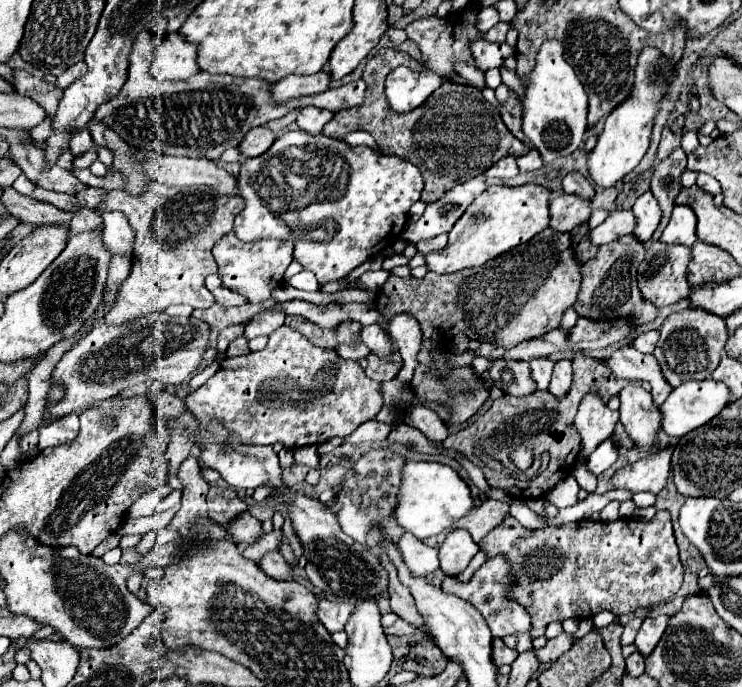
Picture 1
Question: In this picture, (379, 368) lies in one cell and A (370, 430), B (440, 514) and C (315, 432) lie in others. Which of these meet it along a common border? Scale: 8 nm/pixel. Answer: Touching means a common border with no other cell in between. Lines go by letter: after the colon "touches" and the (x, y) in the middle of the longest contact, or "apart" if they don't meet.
A: apart
B: apart
C: touches (371, 378)

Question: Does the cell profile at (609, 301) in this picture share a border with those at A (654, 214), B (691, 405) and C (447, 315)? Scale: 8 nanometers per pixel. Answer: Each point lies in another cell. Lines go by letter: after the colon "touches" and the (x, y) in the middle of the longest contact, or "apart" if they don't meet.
A: touches (637, 240)
B: apart
C: touches (579, 286)

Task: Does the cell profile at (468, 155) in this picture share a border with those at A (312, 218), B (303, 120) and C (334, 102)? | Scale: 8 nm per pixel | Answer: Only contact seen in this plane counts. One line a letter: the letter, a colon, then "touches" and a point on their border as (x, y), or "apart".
A: touches (411, 163)
B: touches (327, 122)
C: touches (360, 103)

